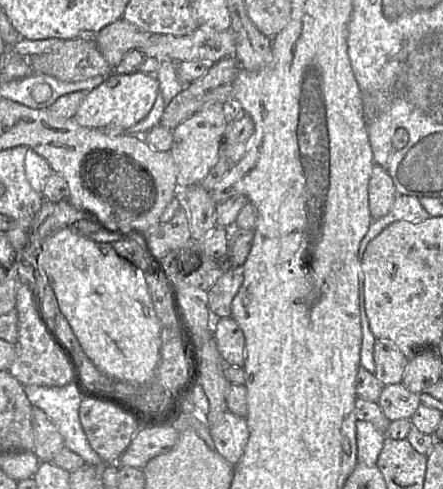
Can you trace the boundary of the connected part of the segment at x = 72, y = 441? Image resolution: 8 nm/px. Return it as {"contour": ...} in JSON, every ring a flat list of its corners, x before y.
{"contour":[[72,382,59,387,43,387,35,385,27,385,23,387,32,406,41,409,57,427,63,437,64,446,67,449,79,455,86,464,92,465,100,470,107,465,92,449,82,428,79,418,79,407,82,397,79,395]]}

